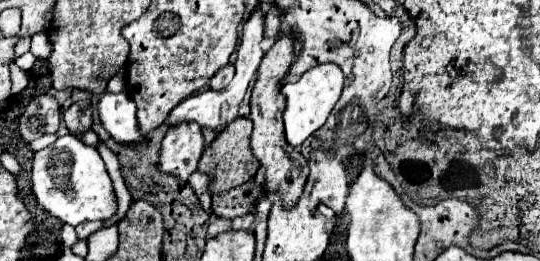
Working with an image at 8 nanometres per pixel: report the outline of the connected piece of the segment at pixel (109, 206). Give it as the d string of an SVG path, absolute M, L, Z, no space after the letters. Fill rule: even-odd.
M74 134L58 138L52 146L34 154L32 192L38 204L70 226L88 220L108 220L118 212L116 192L96 146L84 144Z

